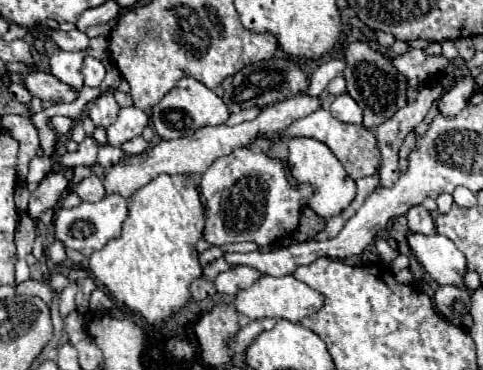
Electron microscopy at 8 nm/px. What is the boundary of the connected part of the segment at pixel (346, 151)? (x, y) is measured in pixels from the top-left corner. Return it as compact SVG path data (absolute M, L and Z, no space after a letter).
M315 110L311 112L309 116L305 118L299 118L295 120L285 132L281 132L285 136L311 136L315 140L323 140L323 144L327 144L331 148L331 152L337 156L337 160L343 164L345 172L353 178L353 180L359 180L359 178L365 178L365 176L373 176L377 174L377 168L379 168L379 162L381 162L381 156L379 156L379 146L377 146L377 140L373 136L371 130L367 130L363 124L345 124L337 118L331 116L329 110Z

